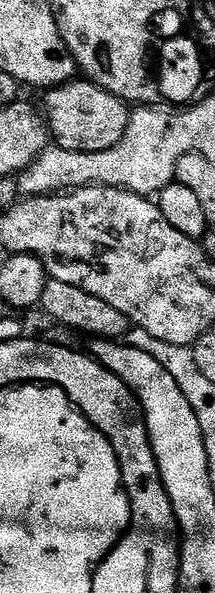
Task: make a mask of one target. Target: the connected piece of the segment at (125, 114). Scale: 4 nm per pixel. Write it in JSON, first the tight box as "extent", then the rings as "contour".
{"extent":[43,78,130,152],"contour":[[[74,78],[44,93],[43,115],[56,147],[80,152],[102,152],[113,148],[127,130],[130,105],[115,94],[103,90],[91,80]]]}

